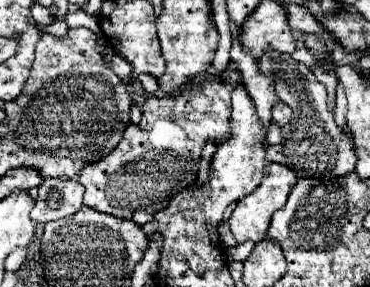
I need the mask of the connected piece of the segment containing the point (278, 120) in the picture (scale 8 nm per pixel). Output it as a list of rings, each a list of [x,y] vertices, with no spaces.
[[[276,103],[276,107],[272,109],[272,121],[280,127],[284,127],[288,121],[290,121],[290,115],[292,115],[292,109],[286,105],[286,103]]]

